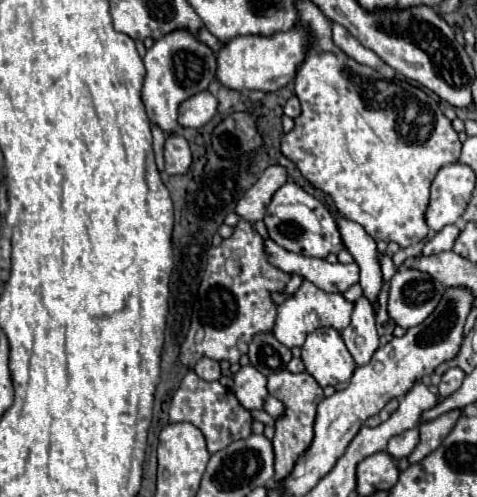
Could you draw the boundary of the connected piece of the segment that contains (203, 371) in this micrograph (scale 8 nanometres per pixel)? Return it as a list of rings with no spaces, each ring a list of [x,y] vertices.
[[[200,359],[194,367],[196,375],[204,381],[218,381],[220,379],[220,365],[214,359]]]

